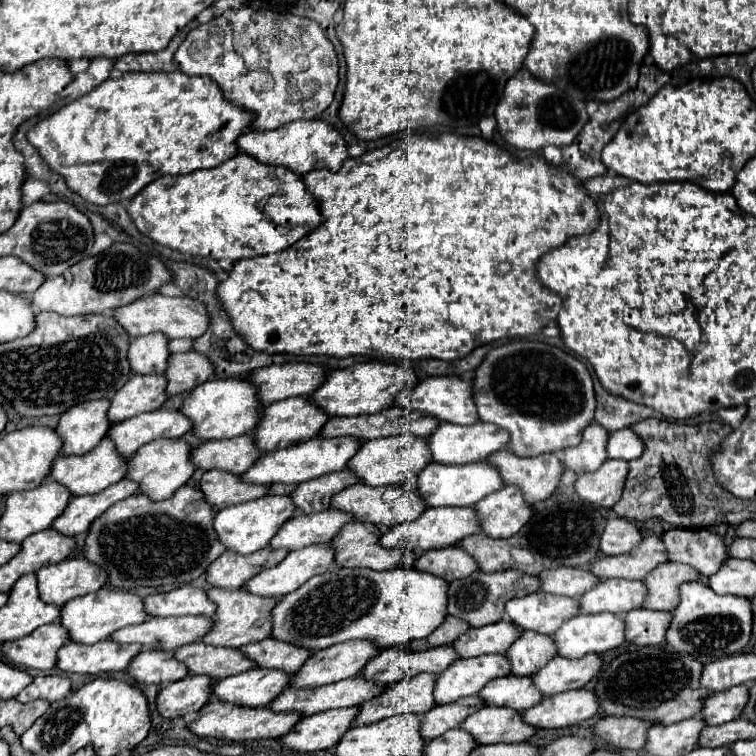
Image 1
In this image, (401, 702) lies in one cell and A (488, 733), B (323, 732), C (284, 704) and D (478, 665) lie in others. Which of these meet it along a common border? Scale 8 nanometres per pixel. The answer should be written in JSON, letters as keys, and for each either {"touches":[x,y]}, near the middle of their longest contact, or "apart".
{"A":"apart","B":{"touches":[356,715]},"C":{"touches":[373,696]},"D":{"touches":[434,689]}}

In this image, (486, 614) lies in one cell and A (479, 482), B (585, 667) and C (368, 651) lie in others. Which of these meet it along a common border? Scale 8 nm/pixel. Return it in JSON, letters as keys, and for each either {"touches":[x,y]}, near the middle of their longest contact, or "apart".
{"A":"apart","B":"apart","C":"apart"}

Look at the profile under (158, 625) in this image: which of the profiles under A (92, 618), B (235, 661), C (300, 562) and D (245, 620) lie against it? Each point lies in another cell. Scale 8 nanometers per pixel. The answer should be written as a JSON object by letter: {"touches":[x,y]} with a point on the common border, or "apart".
{"A":{"touches":[128,625]},"B":{"touches":[188,643]},"C":"apart","D":{"touches":[210,629]}}

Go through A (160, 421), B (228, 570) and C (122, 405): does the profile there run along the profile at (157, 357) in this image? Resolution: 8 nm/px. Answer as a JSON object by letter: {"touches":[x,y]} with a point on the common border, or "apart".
{"A":"apart","B":"apart","C":{"touches":[148,374]}}

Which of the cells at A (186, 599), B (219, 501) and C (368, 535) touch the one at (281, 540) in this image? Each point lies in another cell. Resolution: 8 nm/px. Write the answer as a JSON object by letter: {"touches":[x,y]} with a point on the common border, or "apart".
{"A":"apart","B":"apart","C":{"touches":[341,529]}}

